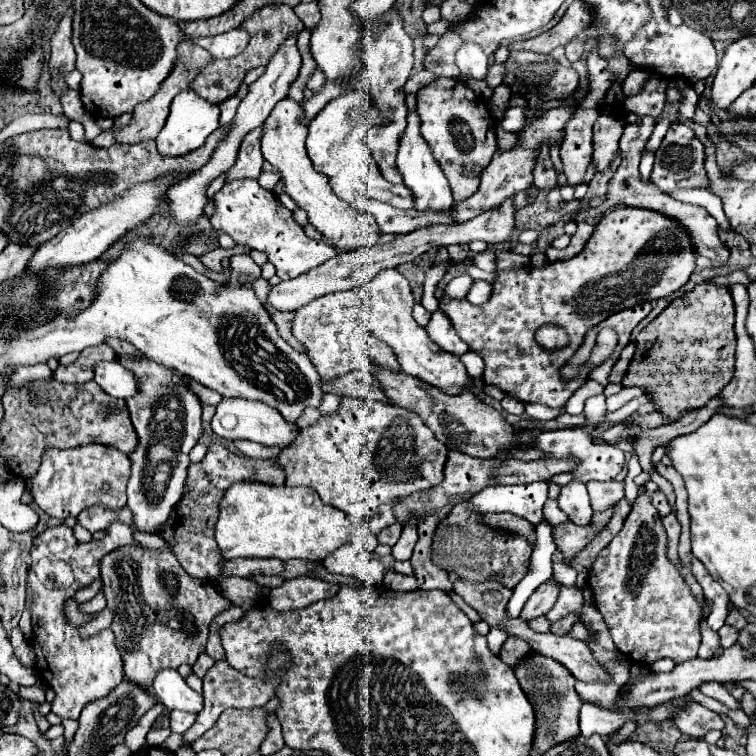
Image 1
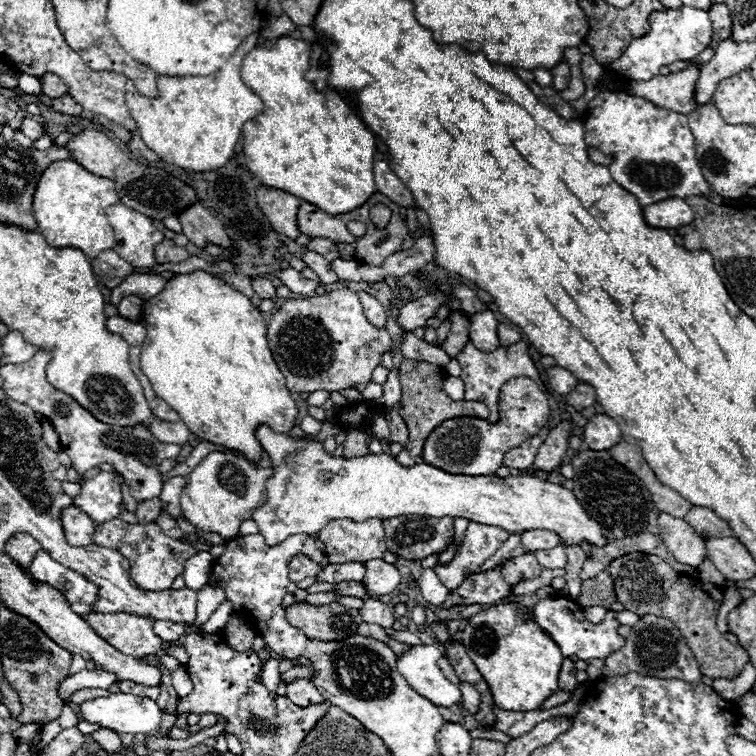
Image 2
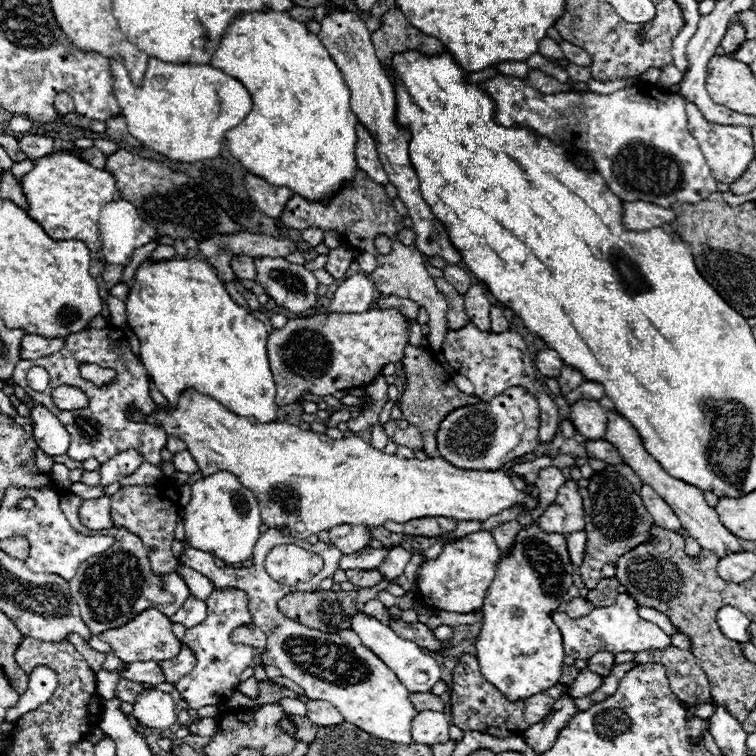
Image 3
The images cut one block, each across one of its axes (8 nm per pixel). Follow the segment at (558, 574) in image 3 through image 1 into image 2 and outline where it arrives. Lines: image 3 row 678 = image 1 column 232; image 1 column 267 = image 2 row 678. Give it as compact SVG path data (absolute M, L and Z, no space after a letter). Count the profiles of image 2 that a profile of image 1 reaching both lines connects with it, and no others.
M518 602L498 604L472 616L462 634L462 644L488 682L494 704L502 710L538 710L538 706L558 690L558 672L564 656L558 644Z

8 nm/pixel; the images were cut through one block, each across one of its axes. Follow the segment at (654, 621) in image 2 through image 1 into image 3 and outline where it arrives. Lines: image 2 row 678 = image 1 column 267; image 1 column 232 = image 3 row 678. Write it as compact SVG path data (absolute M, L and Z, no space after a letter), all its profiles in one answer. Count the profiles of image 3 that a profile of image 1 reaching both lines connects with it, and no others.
M670 644L666 650L646 650L646 652L634 654L634 662L636 664L648 664L648 662L666 664L672 692L676 692L676 696L690 706L712 700L708 676L696 664L690 650L680 650Z

